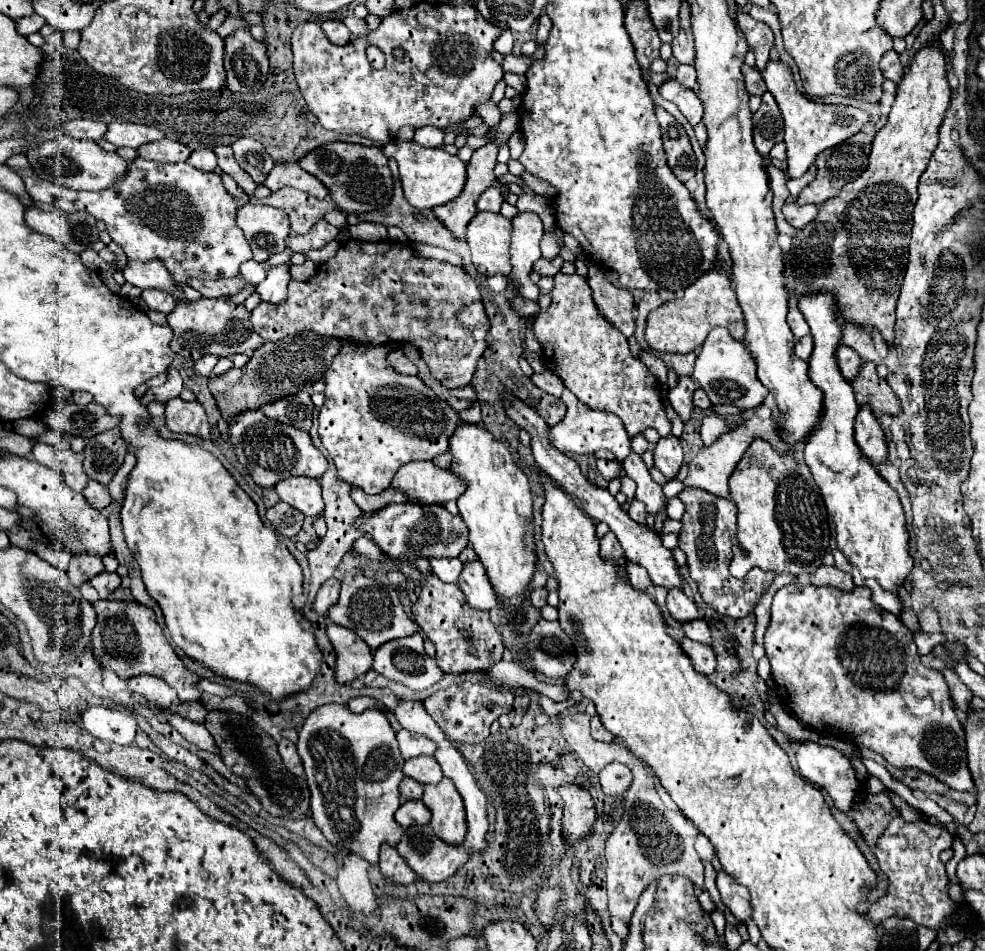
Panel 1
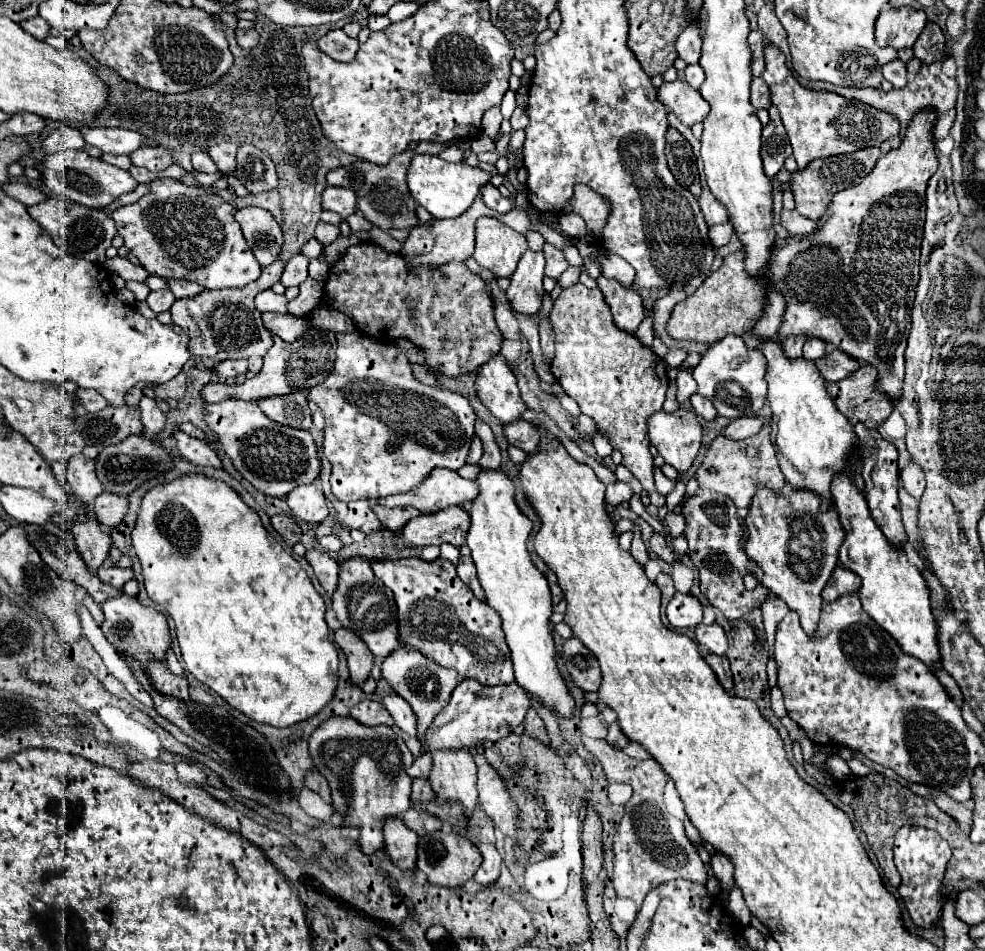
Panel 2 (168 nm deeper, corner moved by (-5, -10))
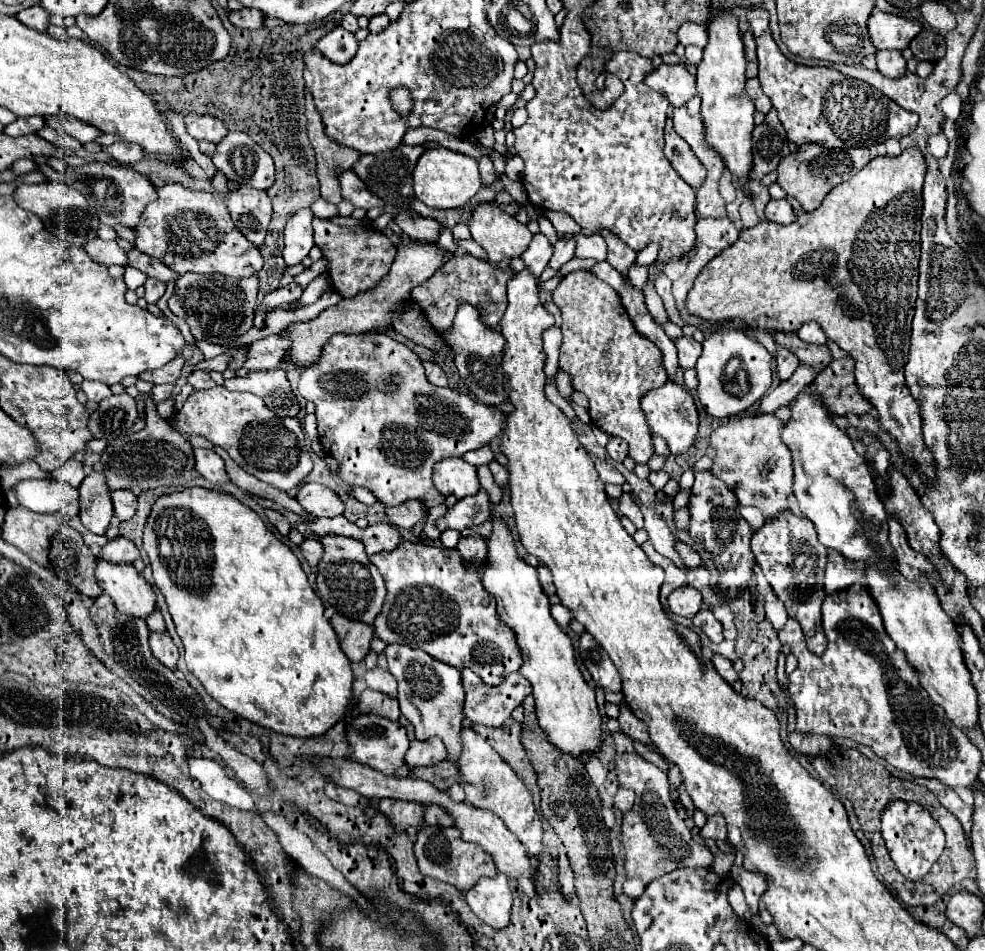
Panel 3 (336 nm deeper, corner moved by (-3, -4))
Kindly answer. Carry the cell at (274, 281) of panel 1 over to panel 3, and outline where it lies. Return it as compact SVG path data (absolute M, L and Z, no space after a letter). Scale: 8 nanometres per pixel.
M301 208L287 220L283 230L285 236L283 258L287 266L299 264L313 248L313 228L311 228L313 218L315 214L311 208Z

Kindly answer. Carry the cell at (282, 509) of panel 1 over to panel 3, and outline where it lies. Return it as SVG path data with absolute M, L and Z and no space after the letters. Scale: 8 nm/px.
M265 510L265 514L267 514L267 518L269 518L269 522L279 530L279 534L281 536L287 536L289 534L289 522L287 522L287 518L283 516L283 514L279 514L279 512L275 512L275 510Z

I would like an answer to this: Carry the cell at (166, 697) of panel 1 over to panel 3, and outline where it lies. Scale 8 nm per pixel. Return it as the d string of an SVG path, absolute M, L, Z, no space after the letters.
M167 630L163 632L151 632L149 634L149 646L151 646L151 652L153 656L165 664L167 668L175 670L177 668L177 658L179 658L179 652L177 652L177 646L173 644L171 636Z

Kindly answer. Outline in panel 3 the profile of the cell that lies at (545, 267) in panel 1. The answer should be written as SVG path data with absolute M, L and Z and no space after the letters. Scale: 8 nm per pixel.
M563 236L561 240L555 242L555 254L549 262L553 270L559 270L565 262L569 262L575 256L575 240L571 236Z

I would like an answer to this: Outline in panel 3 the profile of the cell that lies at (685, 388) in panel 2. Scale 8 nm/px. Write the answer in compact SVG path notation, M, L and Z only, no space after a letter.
M679 336L673 340L675 348L677 348L677 354L679 354L679 366L683 368L691 368L695 366L699 354L701 354L701 344L693 338L693 336Z

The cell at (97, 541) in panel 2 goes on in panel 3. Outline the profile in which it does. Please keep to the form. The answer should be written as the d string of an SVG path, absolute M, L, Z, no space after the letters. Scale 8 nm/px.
M91 472L85 476L81 484L79 498L79 518L93 534L105 534L109 520L113 516L111 490L107 480L99 472Z

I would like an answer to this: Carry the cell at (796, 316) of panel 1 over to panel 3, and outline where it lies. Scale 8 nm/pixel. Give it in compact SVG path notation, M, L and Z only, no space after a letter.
M777 346L777 368L775 368L775 372L777 372L777 378L783 382L783 380L789 380L791 378L791 374L795 372L795 368L799 366L799 360L797 360L797 356L795 354L791 354L787 348L783 348L783 346Z

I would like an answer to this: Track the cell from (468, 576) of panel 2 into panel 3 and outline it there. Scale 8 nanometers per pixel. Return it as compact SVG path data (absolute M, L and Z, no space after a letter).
M473 534L473 536L461 538L457 544L457 550L465 560L483 560L487 556L487 542L483 536Z

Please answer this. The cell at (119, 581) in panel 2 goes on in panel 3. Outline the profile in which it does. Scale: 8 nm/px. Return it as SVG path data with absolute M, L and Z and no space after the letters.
M115 538L115 540L109 540L103 548L101 548L101 556L105 560L111 560L111 562L135 562L139 558L139 550L137 546L133 544L133 540L129 538Z

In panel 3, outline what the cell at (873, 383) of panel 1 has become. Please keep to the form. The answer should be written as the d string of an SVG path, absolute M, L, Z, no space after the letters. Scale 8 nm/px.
M849 356L831 360L825 374L817 374L817 378L807 386L807 392L817 394L825 408L837 416L861 416L871 412L871 404L867 404L857 390L853 368L855 362Z

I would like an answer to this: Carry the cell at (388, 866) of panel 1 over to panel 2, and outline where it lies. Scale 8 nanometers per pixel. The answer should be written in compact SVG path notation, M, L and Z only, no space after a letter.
M401 816L387 818L383 826L385 836L385 852L389 854L391 862L401 870L415 870L415 848L417 848L417 834L405 828Z

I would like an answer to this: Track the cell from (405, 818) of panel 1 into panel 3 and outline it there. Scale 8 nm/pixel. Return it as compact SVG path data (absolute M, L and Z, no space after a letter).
M429 806L423 818L429 826L453 826L455 820L451 818L451 814L447 810L443 810L441 806Z

